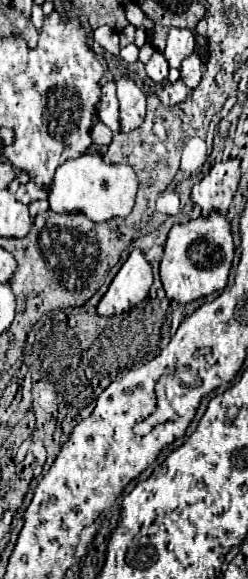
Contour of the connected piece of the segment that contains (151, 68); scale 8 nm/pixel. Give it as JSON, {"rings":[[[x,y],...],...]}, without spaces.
{"rings":[[[153,52],[151,60],[145,64],[145,70],[147,70],[147,76],[153,80],[153,82],[163,82],[167,78],[167,72],[169,72],[169,66],[167,66],[167,60],[163,58],[161,52]]]}

